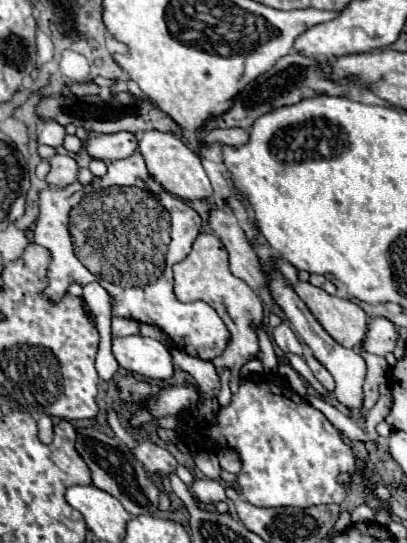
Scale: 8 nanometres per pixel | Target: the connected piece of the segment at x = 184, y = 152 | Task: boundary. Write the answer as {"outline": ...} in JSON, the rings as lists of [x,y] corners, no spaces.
{"outline":[[[160,130],[144,132],[140,136],[138,150],[142,152],[142,156],[146,160],[146,166],[148,166],[150,174],[154,176],[154,180],[164,190],[168,190],[170,194],[174,194],[174,196],[178,196],[182,200],[190,200],[190,202],[192,200],[204,200],[204,198],[210,198],[214,194],[210,178],[204,172],[198,154],[182,138],[178,138],[176,134],[160,132]]]}

